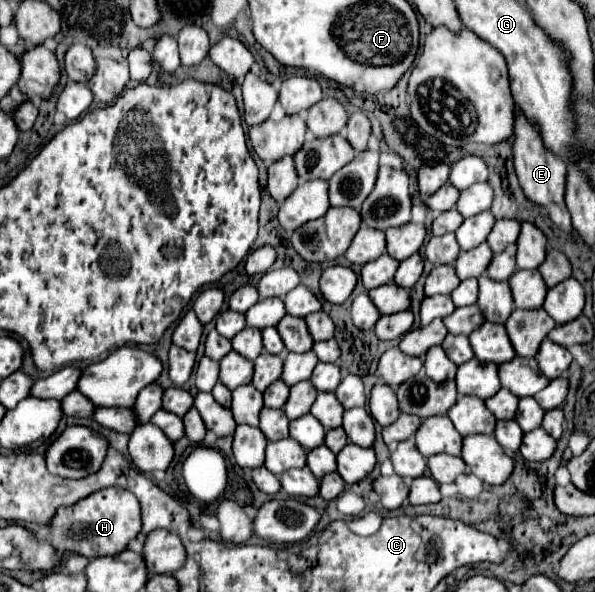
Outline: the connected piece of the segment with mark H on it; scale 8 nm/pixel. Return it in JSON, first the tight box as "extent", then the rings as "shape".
{"extent":[48,488,142,558],"shape":[[[104,488],[90,494],[80,504],[58,510],[56,518],[52,518],[48,526],[48,540],[54,544],[54,548],[58,548],[58,552],[74,552],[88,558],[98,558],[126,550],[128,542],[134,540],[140,530],[142,518],[138,498],[124,488]]]}

